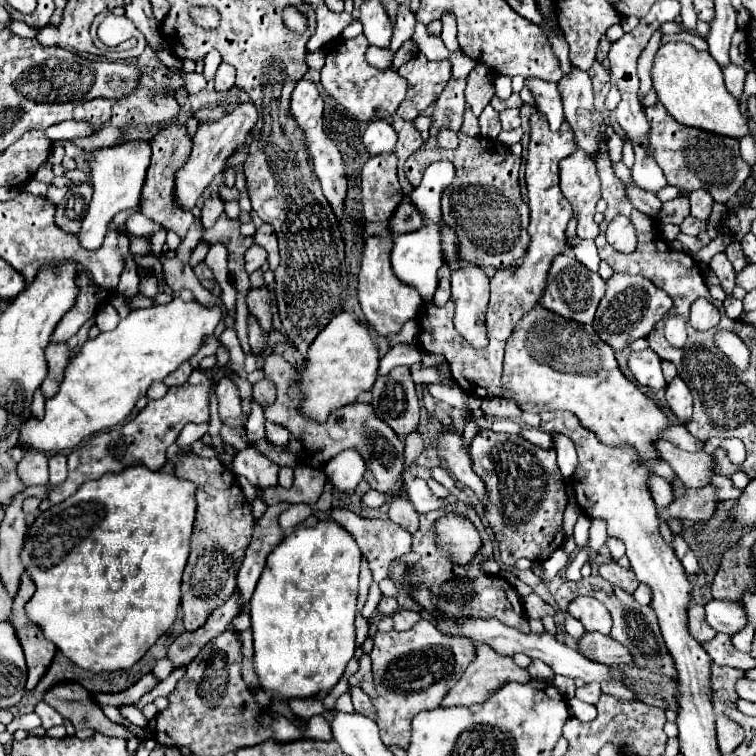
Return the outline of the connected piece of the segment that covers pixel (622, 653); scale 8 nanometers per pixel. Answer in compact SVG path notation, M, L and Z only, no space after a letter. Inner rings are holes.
M587 633L579 639L579 651L597 663L605 663L605 665L629 665L633 663L633 655L631 651L617 643L615 639L611 639L609 635L601 635L601 633Z

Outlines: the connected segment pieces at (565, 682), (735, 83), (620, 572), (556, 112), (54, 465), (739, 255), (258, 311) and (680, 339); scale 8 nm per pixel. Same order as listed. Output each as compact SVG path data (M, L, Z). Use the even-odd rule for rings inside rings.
M555 677L553 679L553 685L559 689L559 693L565 697L565 699L571 699L575 695L575 681L573 679L565 679L565 677Z
M727 63L725 69L723 69L723 73L725 73L725 85L727 85L727 89L729 89L737 99L741 99L747 71L745 71L743 67L735 65L735 63Z
M609 561L605 565L599 567L599 575L615 585L619 585L623 591L627 593L633 593L635 587L637 587L637 579L635 579L635 573L631 573L629 569L623 569L621 565L617 565L615 561Z
M527 79L527 87L535 95L537 111L545 113L551 129L557 131L565 119L563 117L563 101L561 101L557 83L549 83L549 81L541 81L541 79Z
M57 453L49 459L49 473L51 473L51 483L61 485L67 479L67 457Z
M733 241L733 243L731 243L727 249L725 249L725 255L727 255L727 259L733 263L735 271L741 271L741 269L745 267L747 257L743 255L743 249L741 249L741 245L739 245L737 241Z
M265 287L251 289L247 293L247 307L251 315L259 321L259 325L267 331L272 330L271 293Z
M667 315L665 317L664 335L674 347L684 347L687 340L685 319L679 315Z

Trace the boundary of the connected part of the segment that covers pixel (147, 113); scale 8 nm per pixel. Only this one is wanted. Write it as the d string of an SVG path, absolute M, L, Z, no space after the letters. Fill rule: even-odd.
M139 85L137 91L133 91L129 97L117 99L113 103L113 117L109 123L113 127L125 127L127 119L131 119L133 123L167 125L177 113L179 105L173 97L163 95L155 85Z

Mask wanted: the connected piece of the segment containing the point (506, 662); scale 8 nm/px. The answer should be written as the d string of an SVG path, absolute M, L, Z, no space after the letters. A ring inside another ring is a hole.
M477 645L477 659L469 665L469 669L461 675L461 679L457 681L457 685L445 695L443 699L443 705L445 707L457 707L457 705L463 705L463 707L469 707L469 705L475 705L475 703L483 703L485 699L489 699L491 693L495 693L501 685L509 683L509 681L517 681L517 683L527 683L531 677L527 673L527 669L523 667L517 667L513 663L511 657L503 657L503 655L497 655L489 645Z

